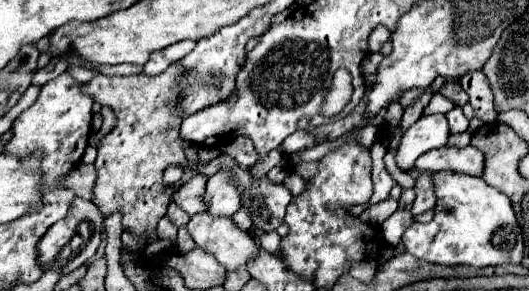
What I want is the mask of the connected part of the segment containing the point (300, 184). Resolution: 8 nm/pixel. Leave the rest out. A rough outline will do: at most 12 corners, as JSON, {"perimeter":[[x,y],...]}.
{"perimeter":[[289,174],[283,182],[293,196],[305,190],[305,180],[295,174]]}

